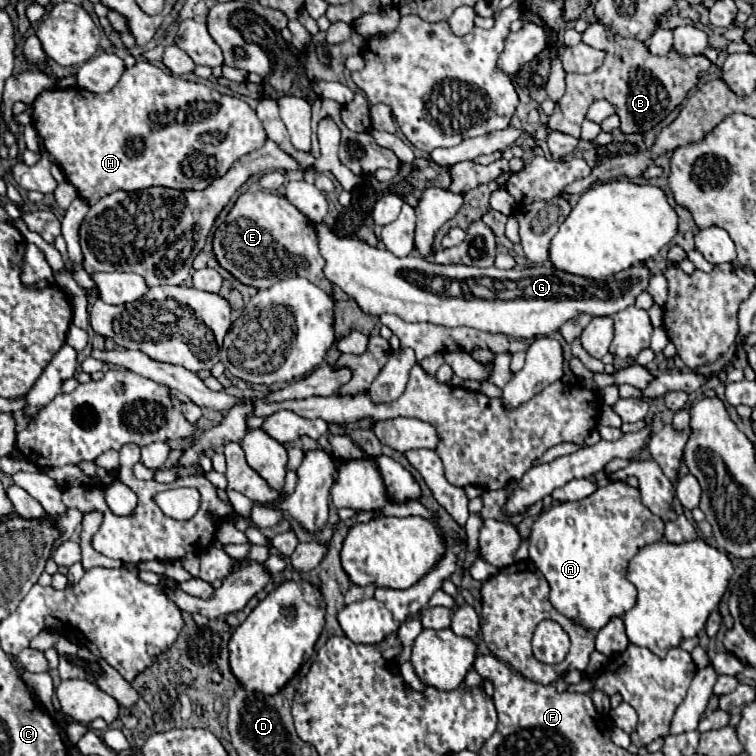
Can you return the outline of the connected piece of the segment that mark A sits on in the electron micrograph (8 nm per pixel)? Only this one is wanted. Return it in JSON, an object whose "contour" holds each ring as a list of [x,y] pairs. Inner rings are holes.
{"contour":[[[616,481],[606,487],[598,487],[582,501],[560,503],[548,511],[542,511],[530,533],[530,561],[550,585],[550,603],[574,623],[590,631],[600,631],[612,617],[624,615],[626,609],[634,605],[634,585],[624,577],[628,561],[640,551],[640,547],[662,541],[662,535],[664,523],[642,505],[640,491],[628,487],[626,481]]]}

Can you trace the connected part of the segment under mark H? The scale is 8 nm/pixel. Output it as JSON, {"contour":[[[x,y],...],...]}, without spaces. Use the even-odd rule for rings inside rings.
{"contour":[[[146,59],[126,69],[112,91],[104,95],[82,91],[80,87],[44,91],[34,101],[34,119],[66,119],[66,145],[44,145],[44,149],[50,153],[50,159],[60,165],[78,195],[90,205],[120,189],[136,191],[160,185],[180,191],[202,191],[216,177],[222,177],[234,161],[260,149],[266,141],[266,131],[246,101],[220,95],[208,85],[168,75]],[[70,119],[76,119],[74,127],[70,127]]]}

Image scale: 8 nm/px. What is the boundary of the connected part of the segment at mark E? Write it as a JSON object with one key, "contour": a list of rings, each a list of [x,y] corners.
{"contour":[[[264,191],[244,193],[236,199],[226,219],[214,231],[212,251],[220,267],[224,267],[244,285],[270,289],[280,279],[298,275],[324,289],[330,297],[334,295],[334,285],[322,271],[324,259],[318,251],[316,225],[306,221],[300,211],[294,211],[290,203],[284,205],[278,201],[264,201]]]}

